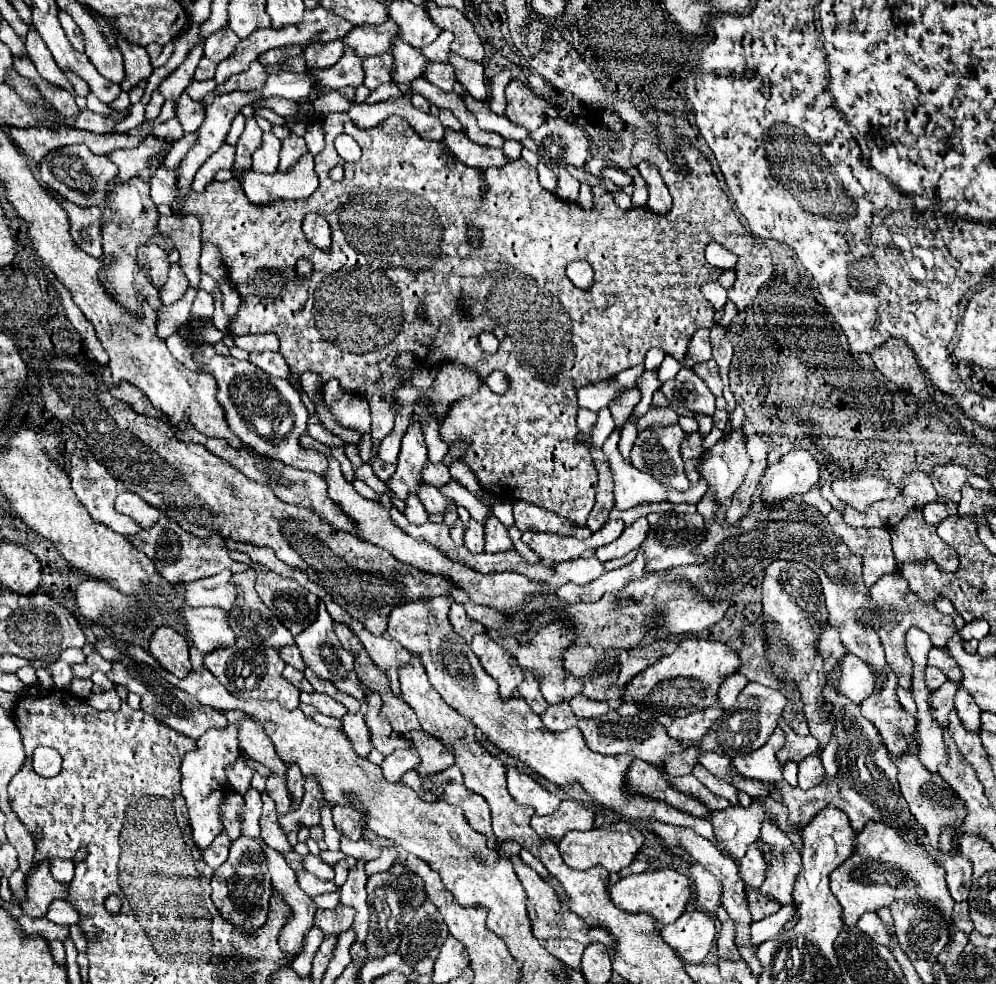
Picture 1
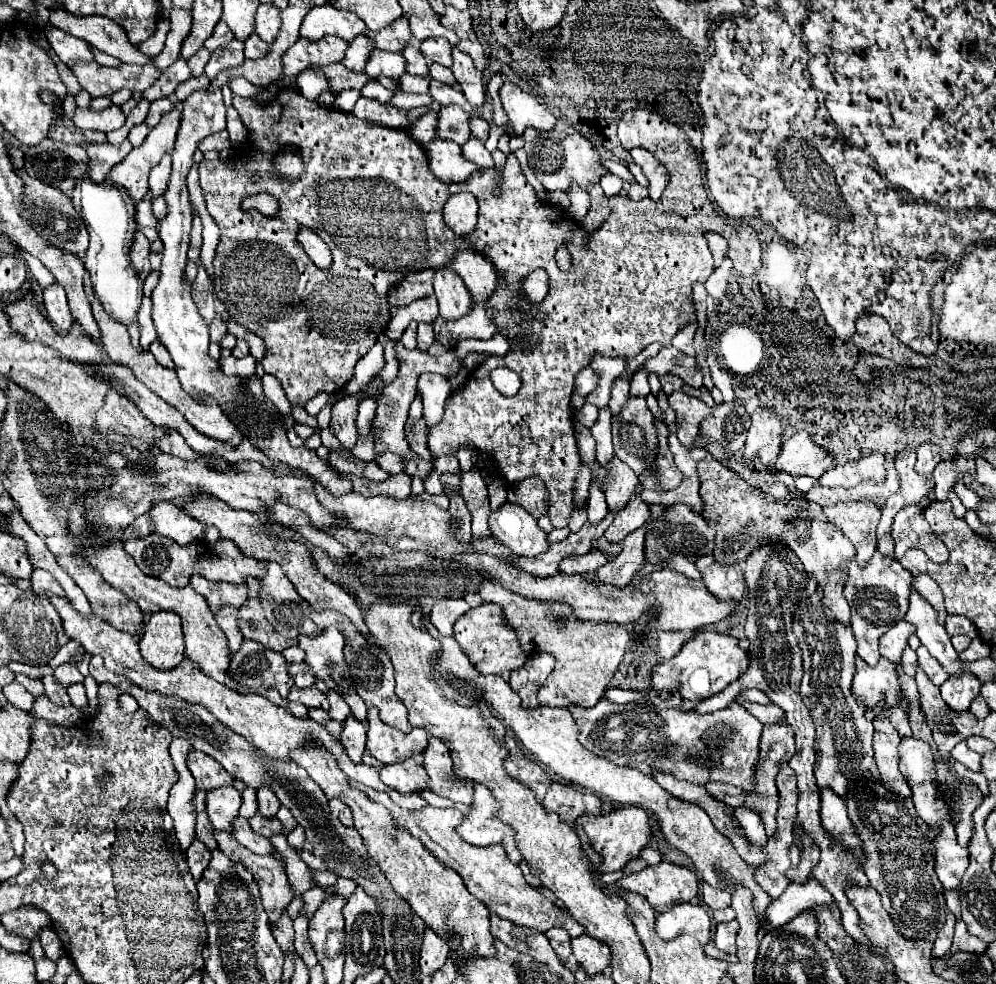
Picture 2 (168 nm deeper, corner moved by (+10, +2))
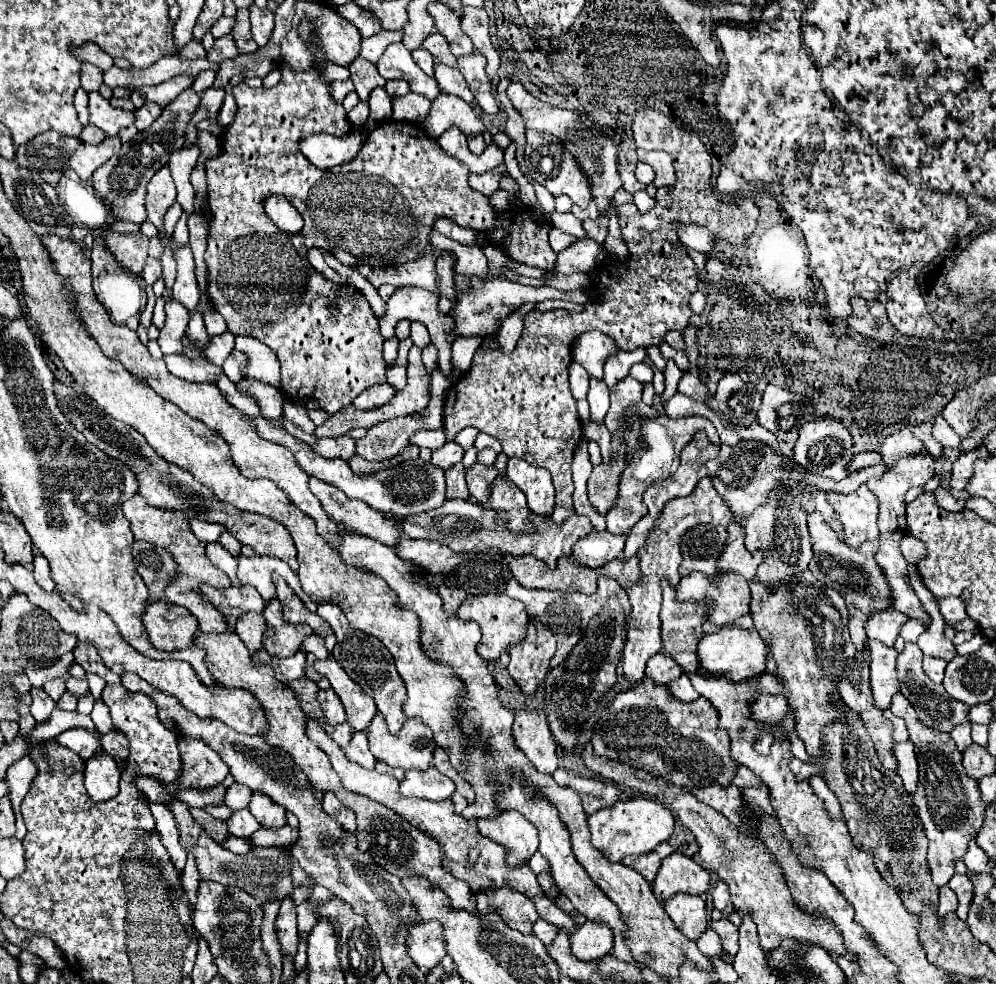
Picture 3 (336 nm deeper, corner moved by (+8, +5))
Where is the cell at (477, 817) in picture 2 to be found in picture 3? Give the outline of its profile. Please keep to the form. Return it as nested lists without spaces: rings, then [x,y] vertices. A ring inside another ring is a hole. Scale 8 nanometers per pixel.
[[[501,812],[493,820],[479,820],[479,832],[507,848],[507,866],[515,868],[531,860],[537,852],[535,826],[519,812]]]

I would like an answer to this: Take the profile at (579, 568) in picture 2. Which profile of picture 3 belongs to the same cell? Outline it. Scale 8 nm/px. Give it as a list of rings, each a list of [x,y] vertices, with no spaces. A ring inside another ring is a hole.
[[[591,532],[573,548],[573,558],[589,568],[599,568],[623,554],[627,534]]]

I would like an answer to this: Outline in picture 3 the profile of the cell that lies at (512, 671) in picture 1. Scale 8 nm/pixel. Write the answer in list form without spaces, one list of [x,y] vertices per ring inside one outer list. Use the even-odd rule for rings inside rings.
[[[483,594],[483,596],[467,596],[463,604],[457,610],[461,620],[473,620],[481,628],[481,642],[477,644],[477,652],[483,660],[493,662],[501,656],[501,652],[507,652],[513,642],[519,642],[525,636],[527,628],[527,610],[521,600],[509,598],[507,594]]]

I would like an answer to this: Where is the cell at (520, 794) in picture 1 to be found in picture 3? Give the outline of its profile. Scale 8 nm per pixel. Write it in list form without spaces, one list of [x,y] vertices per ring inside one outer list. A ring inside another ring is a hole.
[[[517,708],[512,726],[515,744],[539,768],[553,774],[557,770],[557,744],[551,738],[545,712],[541,708]]]

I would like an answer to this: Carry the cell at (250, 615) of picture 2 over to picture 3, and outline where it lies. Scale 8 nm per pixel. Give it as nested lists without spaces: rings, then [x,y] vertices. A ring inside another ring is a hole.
[[[271,600],[265,606],[263,616],[265,616],[267,626],[269,626],[269,632],[263,638],[263,646],[267,648],[267,652],[271,656],[281,656],[281,658],[291,656],[303,644],[303,640],[309,634],[313,634],[313,630],[307,624],[301,624],[301,626],[299,624],[297,626],[287,624],[283,620],[279,600]]]

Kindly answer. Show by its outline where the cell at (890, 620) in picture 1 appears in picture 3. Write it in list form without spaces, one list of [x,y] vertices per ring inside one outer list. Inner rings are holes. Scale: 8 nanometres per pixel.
[[[813,512],[807,518],[807,522],[809,522],[809,534],[811,534],[811,546],[813,546],[813,558],[809,562],[809,570],[813,572],[815,578],[819,578],[821,582],[825,582],[827,586],[831,586],[843,596],[849,610],[847,628],[849,628],[851,640],[857,648],[861,648],[867,642],[867,636],[865,636],[867,618],[873,612],[885,610],[891,606],[887,580],[883,576],[883,570],[877,566],[873,558],[877,550],[877,540],[861,544],[859,548],[851,548],[845,542],[839,542],[839,538],[835,538],[835,532],[829,530],[829,526],[823,522],[823,518],[817,512]]]

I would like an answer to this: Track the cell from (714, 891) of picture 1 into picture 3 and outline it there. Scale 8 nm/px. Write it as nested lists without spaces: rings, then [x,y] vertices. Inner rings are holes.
[[[717,882],[715,890],[713,890],[713,906],[727,918],[733,912],[733,904],[729,900],[729,888],[725,882]]]

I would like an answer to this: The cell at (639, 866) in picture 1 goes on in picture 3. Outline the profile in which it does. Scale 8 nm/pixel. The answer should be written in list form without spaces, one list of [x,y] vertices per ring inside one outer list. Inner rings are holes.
[[[649,852],[649,854],[643,854],[643,856],[629,856],[629,858],[623,860],[623,864],[637,870],[651,884],[655,880],[655,876],[657,876],[659,866],[661,866],[661,858],[659,858],[657,852]]]

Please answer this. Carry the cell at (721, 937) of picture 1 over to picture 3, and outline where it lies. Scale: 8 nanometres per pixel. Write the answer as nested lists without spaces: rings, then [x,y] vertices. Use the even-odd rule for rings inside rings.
[[[721,918],[721,920],[717,920],[717,922],[711,922],[711,928],[719,934],[719,938],[721,938],[721,946],[729,952],[729,954],[737,954],[737,938],[739,938],[739,934],[737,934],[737,928],[727,920],[727,918]]]

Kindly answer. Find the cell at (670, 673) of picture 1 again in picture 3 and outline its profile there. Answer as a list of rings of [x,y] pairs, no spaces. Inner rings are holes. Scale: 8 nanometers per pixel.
[[[721,628],[713,634],[703,636],[699,642],[699,660],[701,660],[701,672],[705,676],[725,676],[733,682],[759,678],[765,672],[767,662],[767,642],[759,636],[755,628]]]

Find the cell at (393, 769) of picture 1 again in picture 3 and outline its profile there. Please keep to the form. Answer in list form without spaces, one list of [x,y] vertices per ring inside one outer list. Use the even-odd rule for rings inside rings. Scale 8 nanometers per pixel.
[[[431,766],[425,772],[407,770],[399,790],[403,796],[415,796],[425,800],[445,800],[445,798],[451,798],[451,794],[455,792],[455,784],[445,774],[441,774],[435,766]]]

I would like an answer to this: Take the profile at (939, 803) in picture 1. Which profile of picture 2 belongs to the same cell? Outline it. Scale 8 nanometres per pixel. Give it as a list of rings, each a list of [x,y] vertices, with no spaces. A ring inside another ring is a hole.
[[[885,717],[875,719],[875,739],[873,739],[873,751],[877,769],[881,773],[881,781],[886,789],[889,789],[901,797],[911,801],[911,789],[905,777],[899,771],[899,755],[897,745],[901,743],[899,733],[891,725],[891,721]]]

